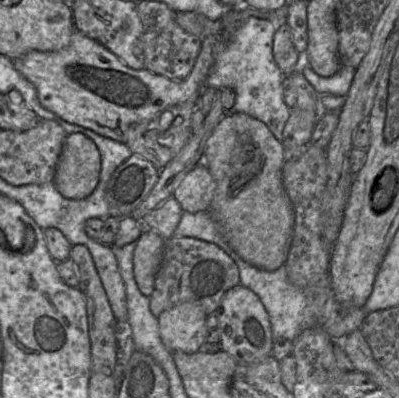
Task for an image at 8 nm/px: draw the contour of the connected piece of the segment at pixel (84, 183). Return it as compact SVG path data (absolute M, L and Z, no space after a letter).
M81 133L67 135L54 176L59 193L72 200L88 197L98 185L100 171L100 153L95 143Z

